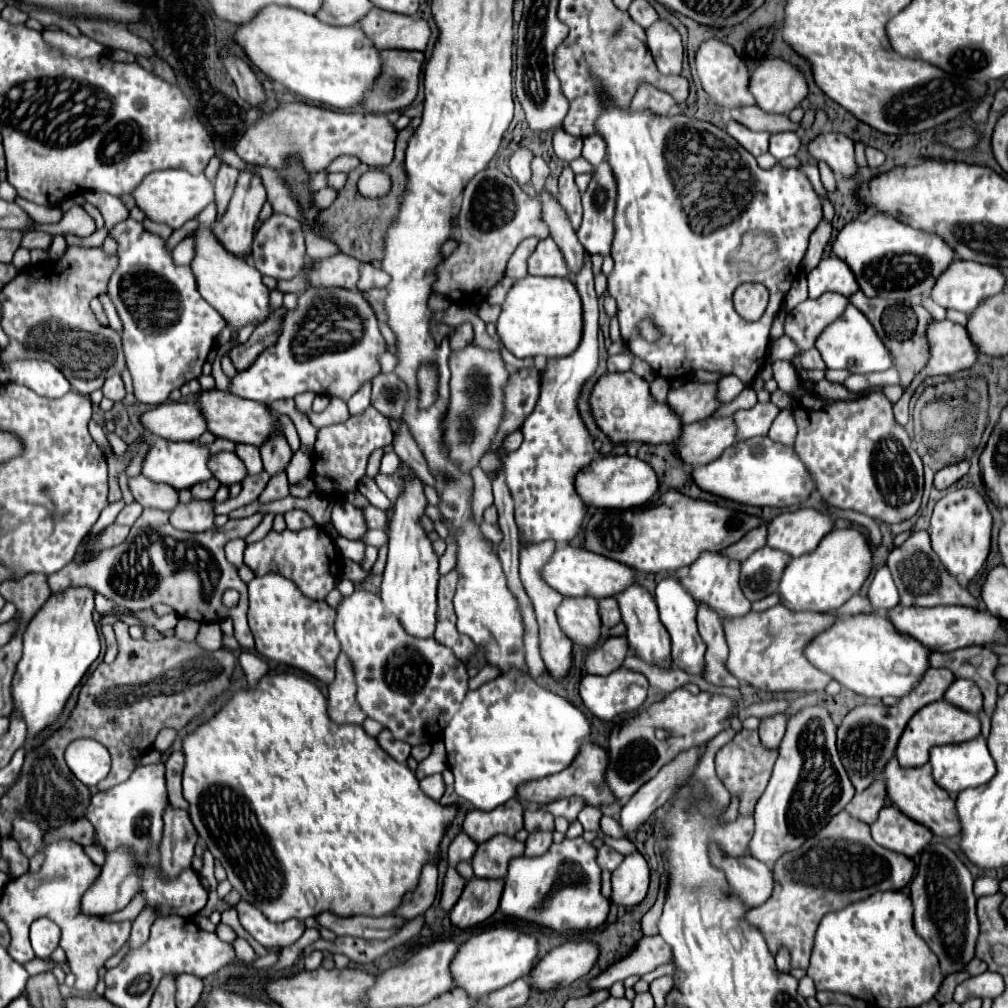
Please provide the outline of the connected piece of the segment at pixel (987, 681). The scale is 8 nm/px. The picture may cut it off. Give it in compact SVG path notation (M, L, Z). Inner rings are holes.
M968 646L948 654L930 652L928 662L934 668L950 668L956 678L968 678L976 682L984 696L984 710L988 716L992 716L998 700L998 682L994 678L994 668L998 664L996 652L982 646Z

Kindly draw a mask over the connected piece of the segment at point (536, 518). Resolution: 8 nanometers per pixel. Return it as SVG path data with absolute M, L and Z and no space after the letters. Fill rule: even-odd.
M588 252L584 256L584 266L576 274L576 288L584 304L582 342L574 354L546 364L540 400L522 424L524 442L518 450L508 454L502 470L502 480L508 484L514 498L514 516L520 530L520 542L556 540L558 544L564 544L578 534L584 520L584 502L576 494L574 476L580 468L592 462L596 452L576 410L576 400L582 382L586 382L598 366L598 298L594 292L594 272Z

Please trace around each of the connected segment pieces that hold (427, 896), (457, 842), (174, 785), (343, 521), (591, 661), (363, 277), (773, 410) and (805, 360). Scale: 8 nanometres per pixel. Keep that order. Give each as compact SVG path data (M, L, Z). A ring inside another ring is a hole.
M436 864L424 866L418 888L404 898L402 906L394 914L404 916L404 918L416 918L416 916L424 914L434 902L436 884L438 884L438 868L436 868Z
M460 832L452 840L452 844L448 848L448 862L450 862L450 866L456 866L456 862L460 862L460 860L472 860L476 848L478 848L478 844L472 842L472 838L468 838L468 834Z
M174 750L166 760L166 784L168 784L170 804L174 808L188 810L188 802L182 796L182 770L184 770L184 754L182 750Z
M340 502L332 510L332 524L340 536L348 540L362 540L368 532L364 512L350 502Z
M626 636L608 638L602 646L592 648L586 660L586 668L590 674L610 674L618 670L628 654Z
M364 264L360 268L360 282L358 288L360 290L372 290L372 288L384 288L390 282L388 274L384 274L384 270L374 268L372 264Z
M756 404L750 410L734 412L732 420L736 422L736 442L748 440L754 436L766 436L772 420L778 416L778 406L770 404Z
M810 348L810 350L800 352L800 358L798 360L792 360L792 364L798 370L800 370L800 366L806 366L806 368L812 368L812 370L826 370L824 360L820 358L820 352L816 348Z

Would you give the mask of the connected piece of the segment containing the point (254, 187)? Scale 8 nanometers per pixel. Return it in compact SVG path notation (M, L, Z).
M240 170L230 206L220 222L214 222L212 230L224 248L236 256L248 254L252 250L254 224L258 212L266 202L266 190L260 180L250 170Z

